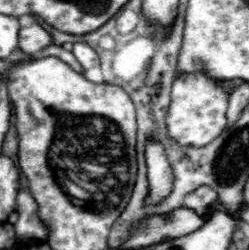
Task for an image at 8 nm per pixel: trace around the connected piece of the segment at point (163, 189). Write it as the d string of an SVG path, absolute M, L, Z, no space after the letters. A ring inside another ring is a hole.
M148 137L146 143L146 167L148 167L148 195L144 199L144 205L158 205L172 191L174 173L166 157L164 145L160 141L154 141L154 137Z

